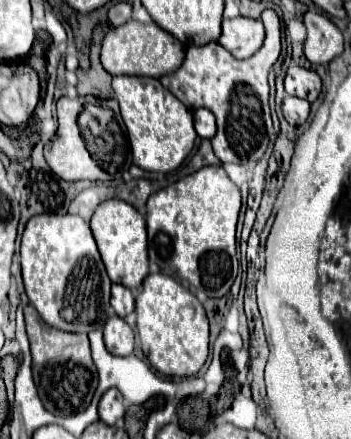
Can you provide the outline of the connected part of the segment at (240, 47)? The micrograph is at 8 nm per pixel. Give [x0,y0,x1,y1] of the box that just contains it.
[219,17,265,59]

